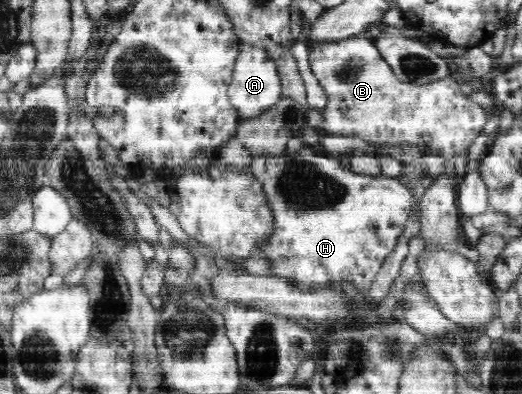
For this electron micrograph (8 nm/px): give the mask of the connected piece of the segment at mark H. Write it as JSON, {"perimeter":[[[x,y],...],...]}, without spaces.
{"perimeter":[[[312,146],[303,150],[275,156],[253,158],[250,167],[264,189],[269,208],[273,211],[273,229],[258,246],[258,257],[270,264],[269,274],[291,280],[293,287],[303,290],[324,290],[333,282],[351,282],[359,294],[372,286],[379,268],[384,266],[397,241],[403,234],[411,214],[412,195],[399,177],[383,174],[369,176],[345,170],[336,158],[315,156]]]}

